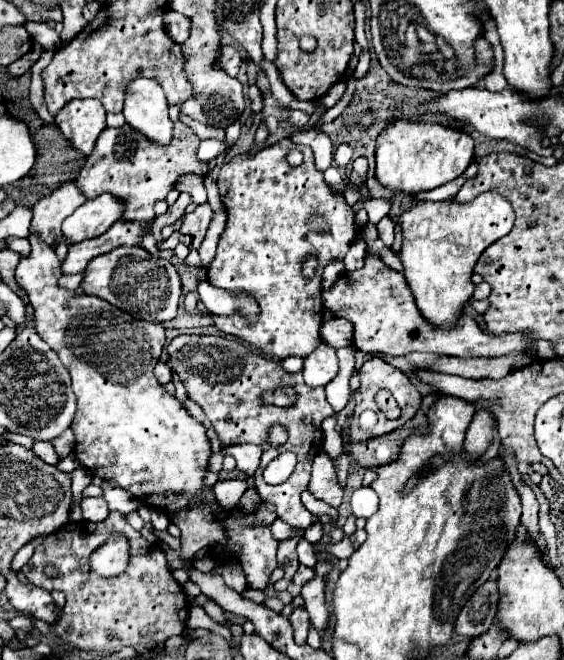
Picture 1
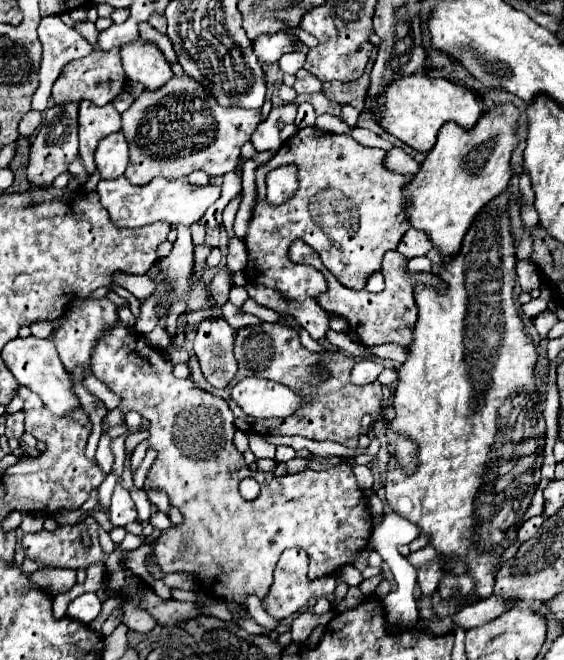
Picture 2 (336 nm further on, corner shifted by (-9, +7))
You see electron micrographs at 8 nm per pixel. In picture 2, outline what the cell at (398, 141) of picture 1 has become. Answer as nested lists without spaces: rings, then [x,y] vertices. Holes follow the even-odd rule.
[[[425,72],[393,80],[393,84],[389,84],[373,104],[373,112],[385,132],[393,134],[395,138],[419,152],[429,152],[435,146],[437,132],[445,122],[453,120],[463,128],[471,128],[483,114],[473,92],[455,86],[445,78],[431,78]]]

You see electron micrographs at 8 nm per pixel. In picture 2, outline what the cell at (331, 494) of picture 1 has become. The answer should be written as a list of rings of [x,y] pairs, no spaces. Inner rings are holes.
[[[119,322],[113,332],[99,340],[95,352],[91,356],[93,374],[107,384],[107,388],[115,394],[121,394],[123,400],[119,408],[127,414],[129,410],[137,410],[143,418],[151,420],[149,442],[151,448],[157,450],[157,460],[153,462],[149,476],[145,480],[145,488],[159,488],[169,494],[169,504],[179,508],[183,514],[183,522],[167,528],[157,544],[153,546],[153,554],[147,562],[155,564],[161,574],[171,572],[187,572],[199,580],[199,586],[211,596],[221,598],[225,602],[233,602],[247,610],[245,598],[255,594],[257,598],[265,598],[273,584],[273,570],[283,550],[299,546],[309,554],[309,576],[311,580],[321,576],[337,574],[345,562],[361,550],[371,536],[371,512],[363,500],[363,492],[357,486],[355,474],[349,464],[341,462],[327,472],[315,472],[305,468],[297,474],[275,476],[275,472],[251,472],[245,464],[243,454],[233,444],[235,424],[233,412],[229,410],[227,400],[213,396],[201,388],[197,388],[189,378],[179,380],[173,376],[173,364],[163,358],[163,354],[151,346],[147,346],[141,334],[129,332],[123,322]],[[247,476],[253,476],[261,484],[261,494],[255,500],[245,500],[239,494],[239,482]]]

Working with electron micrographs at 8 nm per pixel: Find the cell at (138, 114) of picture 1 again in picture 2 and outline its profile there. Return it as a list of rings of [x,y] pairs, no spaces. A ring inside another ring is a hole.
[[[141,36],[121,46],[121,58],[127,78],[143,82],[147,90],[161,88],[173,76],[163,52],[151,40],[143,40]]]

